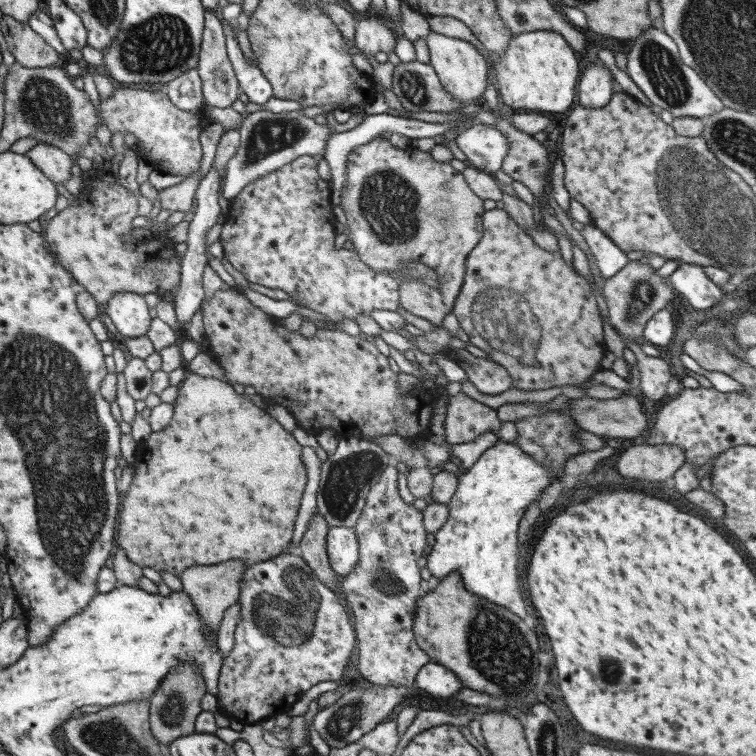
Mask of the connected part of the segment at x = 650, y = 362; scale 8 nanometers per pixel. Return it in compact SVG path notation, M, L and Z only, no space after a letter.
M638 347L634 350L636 370L640 374L641 392L650 400L660 400L667 394L668 384L674 377L669 365L660 357L646 355Z

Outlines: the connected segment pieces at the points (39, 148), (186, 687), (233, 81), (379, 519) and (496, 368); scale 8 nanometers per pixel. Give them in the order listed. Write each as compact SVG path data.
M38 144L26 153L32 164L36 165L53 183L66 182L72 176L73 160L54 146Z
M197 664L178 666L164 678L153 694L149 706L149 727L162 746L168 748L174 739L195 732L195 720L202 712L200 700L204 694L205 682Z
M205 12L205 26L198 56L197 70L205 101L216 108L232 106L241 89L227 56L223 26L212 12Z
M391 462L380 475L378 482L368 492L364 509L353 530L359 542L359 558L357 566L344 577L339 586L344 594L343 600L354 614L354 628L358 646L358 670L367 684L382 686L413 686L415 674L425 664L432 662L425 651L418 646L414 636L414 620L416 620L417 600L422 594L420 590L420 569L422 560L430 545L426 541L426 530L423 526L423 514L413 505L401 499L398 490L399 471L395 462Z
M449 346L447 358L456 362L482 394L500 394L513 386L509 372L501 364Z

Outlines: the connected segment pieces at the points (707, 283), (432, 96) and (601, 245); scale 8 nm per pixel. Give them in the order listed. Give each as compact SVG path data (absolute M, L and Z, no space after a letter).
M681 263L668 278L668 283L690 302L698 315L712 308L724 296L721 289L708 278L702 265Z
M401 62L392 72L392 92L407 112L453 112L465 103L444 92L429 63Z
M585 224L579 232L589 246L590 252L596 258L601 276L604 279L614 276L631 261L605 232L602 232L593 224Z

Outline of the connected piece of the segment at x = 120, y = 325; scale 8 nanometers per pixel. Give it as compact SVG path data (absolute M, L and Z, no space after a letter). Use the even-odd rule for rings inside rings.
M118 292L107 302L106 314L116 328L128 338L144 336L151 325L150 312L144 296Z

